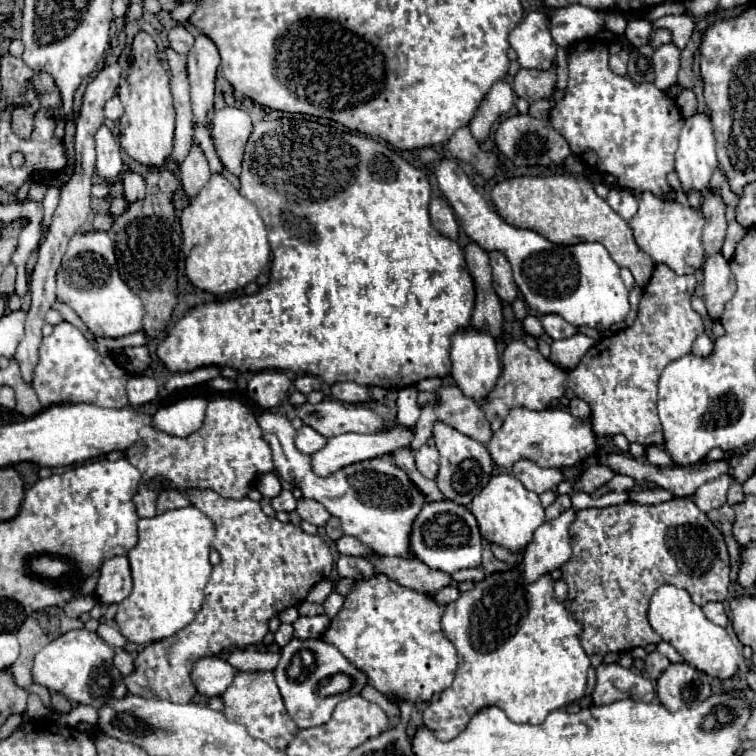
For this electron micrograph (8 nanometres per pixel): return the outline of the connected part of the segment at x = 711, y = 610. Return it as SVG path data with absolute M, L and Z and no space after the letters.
M708 602L702 606L702 612L706 614L706 618L718 626L728 626L728 616L726 616L726 610L722 606L722 602Z

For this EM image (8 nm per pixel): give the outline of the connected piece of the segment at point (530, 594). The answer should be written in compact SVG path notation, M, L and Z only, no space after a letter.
M520 568L508 572L486 574L474 590L464 592L456 602L446 606L442 616L442 632L456 646L460 666L452 686L440 694L440 702L428 704L424 710L424 726L432 728L440 740L456 738L468 724L470 716L488 704L496 704L506 710L514 722L542 724L552 710L578 702L586 694L586 672L590 658L580 646L580 622L566 610L566 604L554 598L554 582L546 574L534 584L524 580Z

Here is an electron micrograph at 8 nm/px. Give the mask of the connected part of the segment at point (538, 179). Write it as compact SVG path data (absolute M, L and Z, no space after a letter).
M554 174L554 176L514 176L514 178L506 178L502 182L498 182L492 188L492 202L496 206L496 212L512 226L516 228L528 228L538 232L540 236L544 236L546 240L554 242L554 244L564 244L564 246L572 246L572 244L580 244L580 242L600 242L606 246L606 250L612 254L612 258L616 260L618 266L628 268L634 278L636 284L640 288L644 288L652 276L654 270L654 262L648 254L644 254L638 244L634 242L632 236L632 228L628 226L626 220L622 220L610 206L606 200L602 200L596 192L592 182L588 182L584 176L576 176L576 174Z

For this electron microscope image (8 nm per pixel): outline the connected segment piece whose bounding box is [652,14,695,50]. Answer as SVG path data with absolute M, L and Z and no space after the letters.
M682 14L682 16L662 16L658 20L652 22L654 28L668 28L672 32L672 42L682 50L686 48L692 30L695 28L695 22L690 16Z

